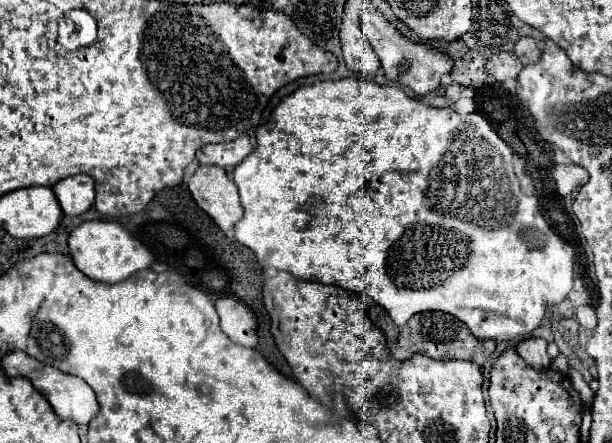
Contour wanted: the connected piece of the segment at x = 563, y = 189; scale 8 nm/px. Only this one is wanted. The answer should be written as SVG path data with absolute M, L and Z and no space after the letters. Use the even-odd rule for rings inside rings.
M573 163L571 165L557 165L553 169L553 179L557 183L559 195L573 193L575 189L579 189L581 185L587 183L587 177L589 177L589 173L583 167L573 165Z

